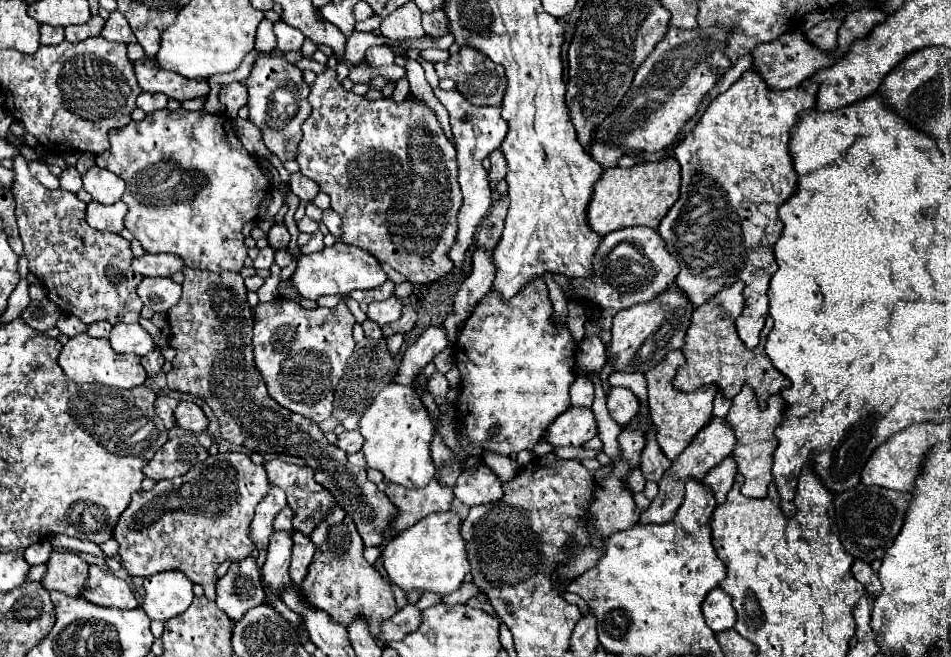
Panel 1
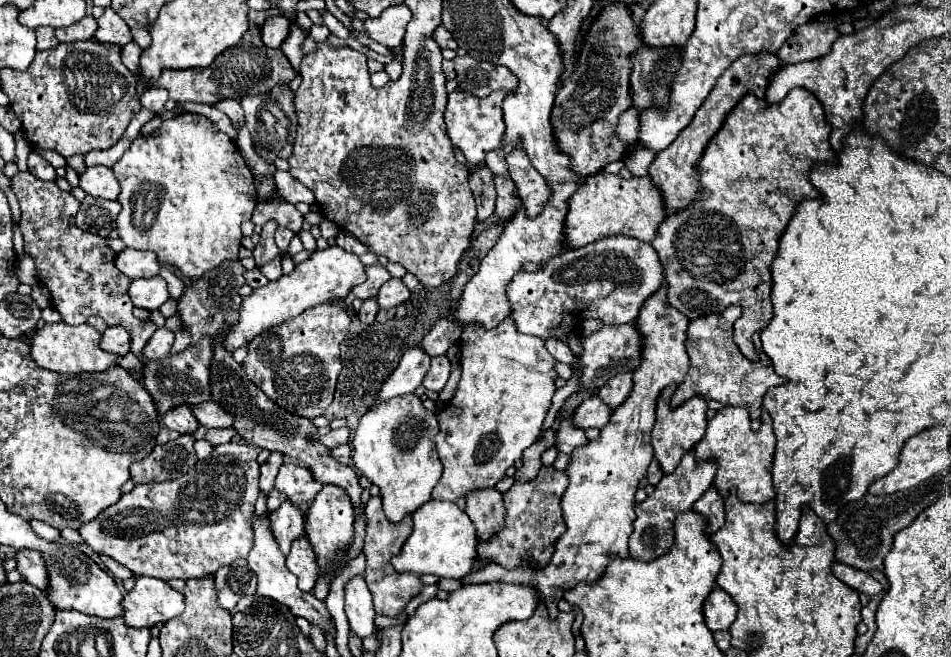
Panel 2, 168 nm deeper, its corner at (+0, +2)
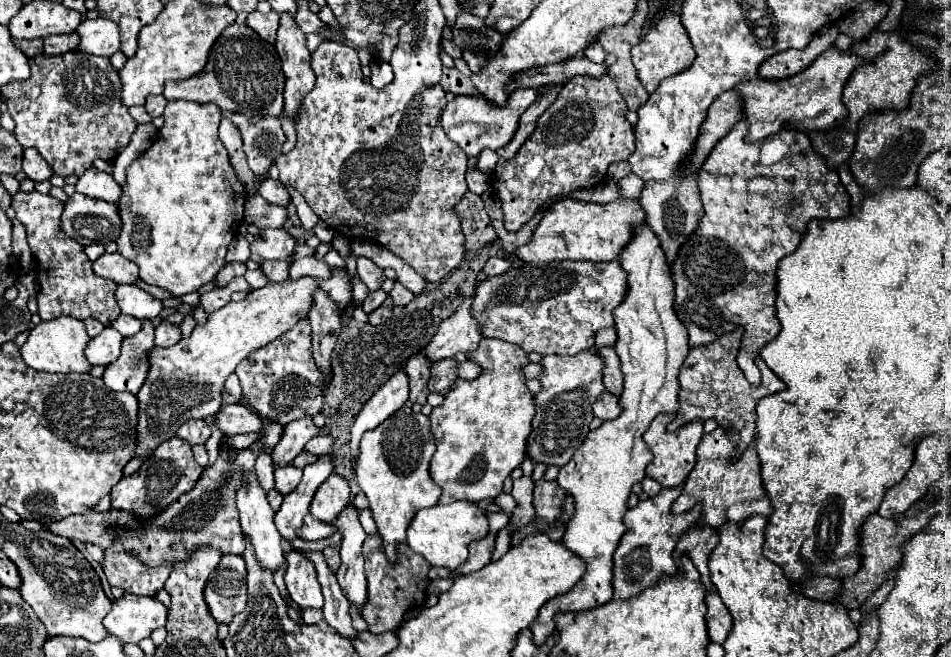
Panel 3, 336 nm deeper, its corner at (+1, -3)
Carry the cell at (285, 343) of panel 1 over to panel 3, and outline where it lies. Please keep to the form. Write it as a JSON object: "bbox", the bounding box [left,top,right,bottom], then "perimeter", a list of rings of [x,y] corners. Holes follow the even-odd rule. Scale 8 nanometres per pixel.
{"bbox":[236,319,332,425],"perimeter":[[[300,319],[294,329],[286,331],[270,345],[250,353],[250,357],[240,361],[240,365],[236,367],[236,375],[240,377],[248,405],[262,417],[282,425],[322,413],[326,387],[332,381],[332,373],[330,377],[326,377],[326,373],[318,373],[318,365],[314,365],[312,329],[308,319]]]}

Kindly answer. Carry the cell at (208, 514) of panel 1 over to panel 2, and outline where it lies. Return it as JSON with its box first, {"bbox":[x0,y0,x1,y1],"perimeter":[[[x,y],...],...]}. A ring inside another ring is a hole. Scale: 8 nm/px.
{"bbox":[79,442,259,580],"perimeter":[[[227,442],[221,446],[215,446],[211,456],[207,460],[199,460],[191,472],[187,472],[187,476],[181,476],[179,480],[173,482],[163,482],[163,484],[139,484],[135,486],[129,494],[123,494],[113,506],[105,508],[103,512],[99,512],[99,516],[95,516],[95,520],[81,524],[79,534],[81,538],[99,554],[107,554],[111,558],[115,558],[119,564],[123,564],[125,568],[129,568],[135,576],[151,576],[151,578],[161,578],[161,580],[171,580],[171,578],[199,578],[199,576],[207,576],[207,574],[215,574],[219,566],[223,564],[233,564],[239,558],[247,558],[249,550],[251,550],[251,512],[255,512],[255,500],[259,494],[259,464],[257,464],[257,450],[249,444],[237,444],[237,442]]]}

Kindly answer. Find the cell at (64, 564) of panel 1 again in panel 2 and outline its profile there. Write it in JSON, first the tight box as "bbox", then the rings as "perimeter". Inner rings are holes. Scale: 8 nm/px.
{"bbox":[13,550,47,590],"perimeter":[[[19,550],[13,558],[17,562],[17,572],[25,582],[37,586],[39,590],[47,590],[47,572],[43,572],[43,558],[39,552]]]}

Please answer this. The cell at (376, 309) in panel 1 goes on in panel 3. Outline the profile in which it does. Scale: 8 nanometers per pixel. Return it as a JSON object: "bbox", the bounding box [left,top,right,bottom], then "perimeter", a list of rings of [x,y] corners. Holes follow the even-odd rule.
{"bbox":[388,281,414,307],"perimeter":[[[398,281],[394,283],[394,287],[392,287],[392,291],[390,291],[388,295],[392,297],[394,305],[402,305],[402,307],[408,305],[408,303],[412,301],[412,297],[414,297],[414,295],[412,295],[412,293],[402,285],[402,283],[398,283]]]}

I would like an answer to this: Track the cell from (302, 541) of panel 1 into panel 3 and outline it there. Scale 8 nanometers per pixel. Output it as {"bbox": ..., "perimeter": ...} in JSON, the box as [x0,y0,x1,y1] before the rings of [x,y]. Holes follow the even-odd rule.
{"bbox":[284,549,324,609],"perimeter":[[[292,549],[286,555],[286,563],[288,567],[284,573],[284,581],[286,581],[286,589],[292,601],[300,605],[302,609],[322,607],[324,597],[316,579],[314,563],[308,557],[304,557],[304,553],[298,553],[296,549]]]}

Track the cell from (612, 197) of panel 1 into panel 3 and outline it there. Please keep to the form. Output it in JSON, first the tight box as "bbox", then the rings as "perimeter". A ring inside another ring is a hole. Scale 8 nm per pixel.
{"bbox":[516,199,646,263],"perimeter":[[[562,199],[558,203],[554,203],[546,215],[542,217],[542,221],[538,223],[532,241],[526,243],[524,247],[516,249],[516,255],[526,261],[526,263],[548,263],[548,261],[564,261],[564,259],[572,259],[572,261],[612,261],[618,259],[620,251],[632,241],[634,237],[634,227],[642,225],[646,219],[646,213],[642,213],[642,205],[638,199],[618,199],[606,205],[598,205],[598,203],[588,203],[588,201],[576,201],[576,199]]]}

